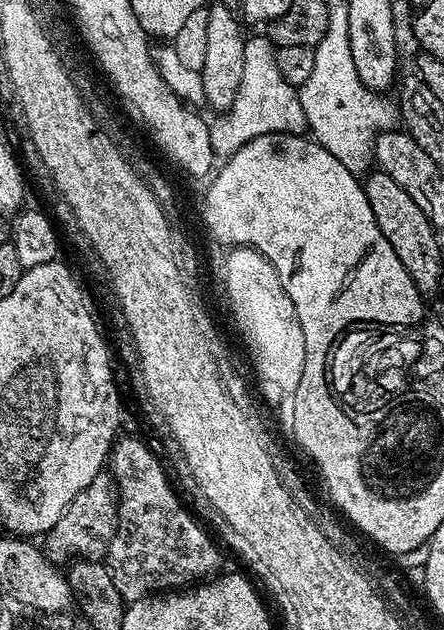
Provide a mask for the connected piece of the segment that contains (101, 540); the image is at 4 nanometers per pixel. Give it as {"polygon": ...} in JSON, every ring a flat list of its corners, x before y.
{"polygon":[[102,472,67,504,63,516,49,529,43,538,45,557,54,564,68,563,84,556,89,560,97,560,109,549,109,542,117,531,117,499,114,490,115,482,108,473]]}

